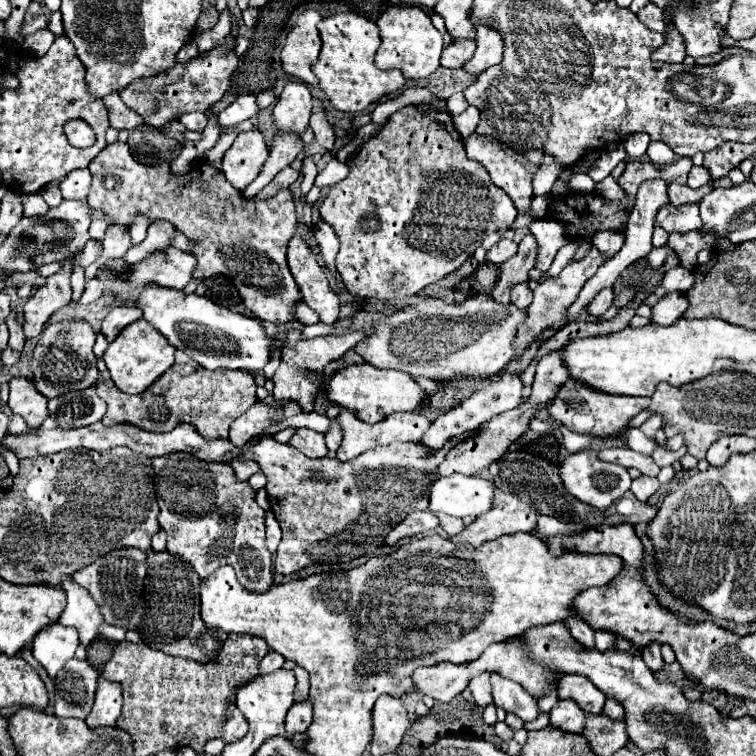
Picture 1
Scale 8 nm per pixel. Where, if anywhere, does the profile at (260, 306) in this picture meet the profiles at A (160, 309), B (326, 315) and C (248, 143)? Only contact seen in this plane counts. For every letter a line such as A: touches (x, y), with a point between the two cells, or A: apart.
A: touches (256, 318)
B: touches (290, 270)
C: touches (230, 182)

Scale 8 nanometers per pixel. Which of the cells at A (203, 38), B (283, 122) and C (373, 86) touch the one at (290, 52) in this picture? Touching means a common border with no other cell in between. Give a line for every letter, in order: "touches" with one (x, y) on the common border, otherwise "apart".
A: apart
B: touches (301, 80)
C: touches (318, 52)

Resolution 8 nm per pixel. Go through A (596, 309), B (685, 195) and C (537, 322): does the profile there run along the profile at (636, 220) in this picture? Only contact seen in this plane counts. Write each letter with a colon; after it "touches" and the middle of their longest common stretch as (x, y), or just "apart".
A: touches (595, 295)
B: touches (667, 193)
C: touches (580, 290)

